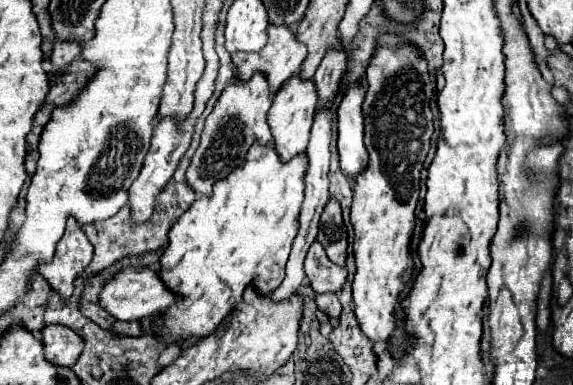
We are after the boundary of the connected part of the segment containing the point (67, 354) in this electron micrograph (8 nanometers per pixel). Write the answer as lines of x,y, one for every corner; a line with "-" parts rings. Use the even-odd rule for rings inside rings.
51,324
45,326
41,334
43,334
41,342
45,360
53,362
55,366
67,366
67,368
71,368
77,362
83,350
83,340
71,328
61,324

